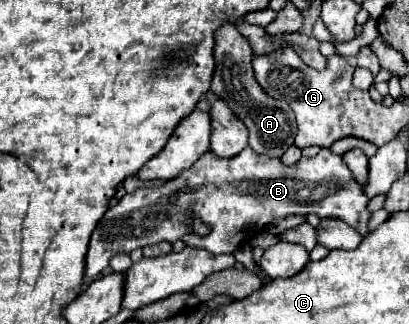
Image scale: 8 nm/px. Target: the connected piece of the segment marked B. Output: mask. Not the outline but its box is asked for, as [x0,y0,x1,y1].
[85,146,369,278]

